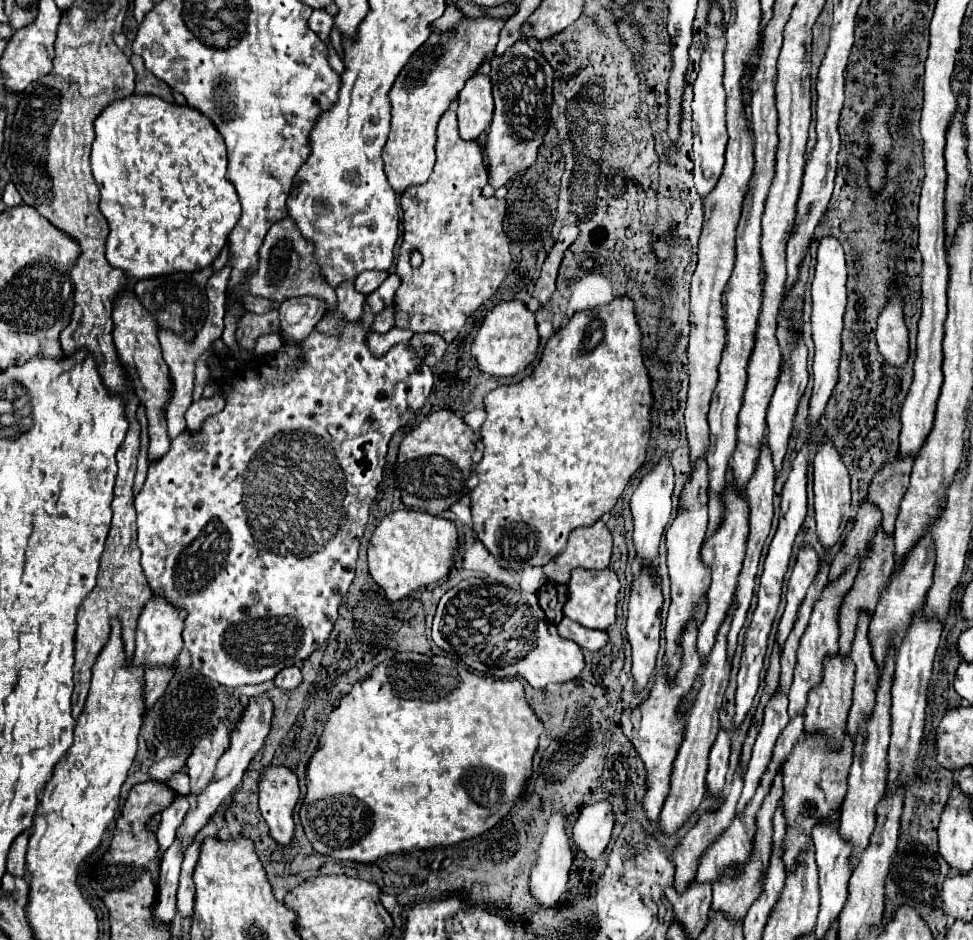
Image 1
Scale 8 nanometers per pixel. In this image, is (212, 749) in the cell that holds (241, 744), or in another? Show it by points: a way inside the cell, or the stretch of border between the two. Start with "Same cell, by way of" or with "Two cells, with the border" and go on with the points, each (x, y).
Two cells, with the border (194, 797), (195, 794), (199, 794), (199, 792), (206, 789), (220, 757), (230, 748), (231, 736), (237, 727), (237, 721)

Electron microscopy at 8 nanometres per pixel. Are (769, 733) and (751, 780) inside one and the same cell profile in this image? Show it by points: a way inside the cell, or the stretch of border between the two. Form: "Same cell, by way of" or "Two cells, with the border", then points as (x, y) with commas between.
Same cell, by way of (762, 757)

